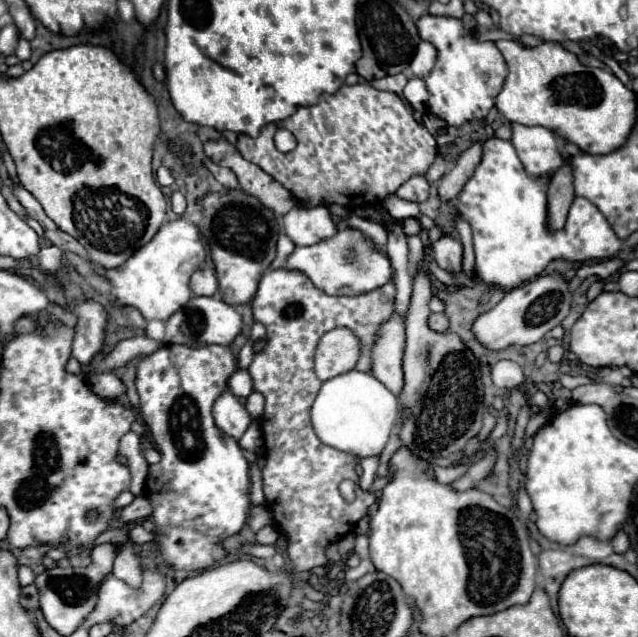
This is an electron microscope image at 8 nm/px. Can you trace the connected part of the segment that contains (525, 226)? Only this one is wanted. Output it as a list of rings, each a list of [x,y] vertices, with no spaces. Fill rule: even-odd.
[[[489,138],[483,144],[483,160],[475,168],[475,174],[465,184],[457,198],[457,210],[463,220],[471,224],[475,234],[473,248],[477,248],[477,262],[475,262],[475,276],[479,276],[485,284],[493,284],[499,288],[515,288],[525,280],[531,280],[541,274],[541,270],[551,260],[565,260],[565,262],[587,262],[587,260],[607,260],[613,258],[621,250],[621,240],[605,220],[605,216],[585,198],[575,198],[573,208],[569,210],[565,228],[559,232],[547,230],[547,191],[550,179],[529,178],[517,158],[517,152],[509,140]]]

